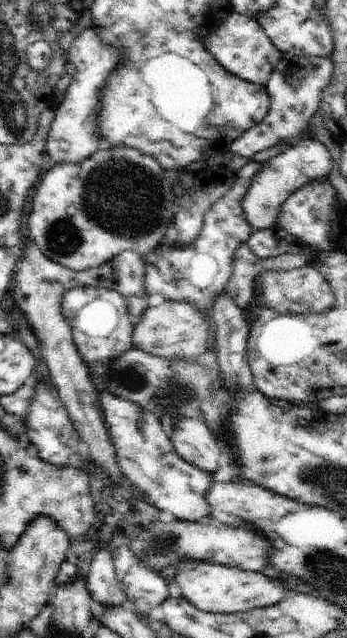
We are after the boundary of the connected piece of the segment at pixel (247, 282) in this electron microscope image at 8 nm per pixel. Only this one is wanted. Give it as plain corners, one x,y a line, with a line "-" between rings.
248,243
242,245
234,252
233,270
230,281
226,284
226,290
231,294
232,301
245,310
253,301
253,283
257,275
266,271
292,271
296,267
304,267
310,264
310,255
313,249
305,247
298,255
280,255
280,257
262,258
248,247

